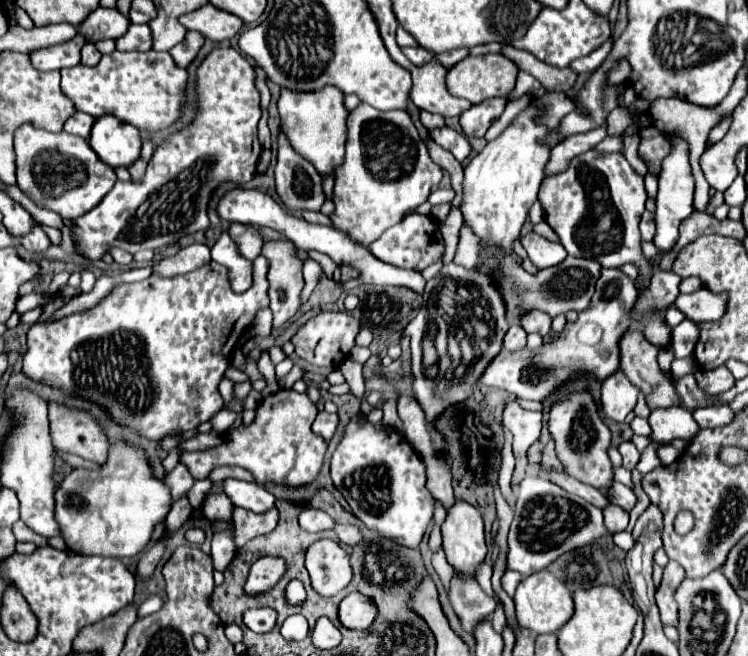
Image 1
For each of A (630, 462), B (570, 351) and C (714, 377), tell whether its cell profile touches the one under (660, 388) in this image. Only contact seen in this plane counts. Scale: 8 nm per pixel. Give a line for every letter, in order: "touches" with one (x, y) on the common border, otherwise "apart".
A: apart
B: touches (618, 345)
C: apart

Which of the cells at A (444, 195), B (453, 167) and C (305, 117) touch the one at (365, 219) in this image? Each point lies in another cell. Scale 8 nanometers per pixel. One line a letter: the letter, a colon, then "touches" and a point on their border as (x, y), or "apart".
A: touches (430, 192)
B: touches (433, 160)
C: touches (344, 146)

